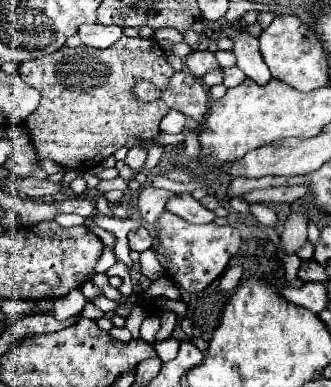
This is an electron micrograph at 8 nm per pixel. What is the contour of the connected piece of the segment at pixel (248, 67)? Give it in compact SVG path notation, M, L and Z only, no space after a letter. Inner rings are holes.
M239 21L231 23L227 29L215 31L213 39L219 39L221 35L231 35L231 39L235 41L233 53L237 57L237 67L249 79L253 79L257 85L267 85L273 77L271 77L269 67L265 65L265 61L263 61L263 57L259 53L259 41L257 41L257 37L253 37L249 33L243 33L241 27L243 25Z

